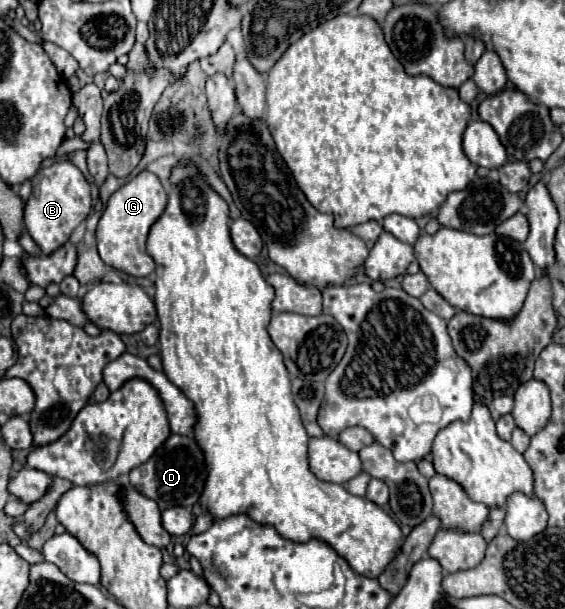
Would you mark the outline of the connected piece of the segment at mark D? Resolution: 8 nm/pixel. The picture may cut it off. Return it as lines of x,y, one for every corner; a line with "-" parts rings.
171,434
161,448
141,466
133,468
129,472
129,482
147,498
155,500
161,510
171,508
171,506
183,506
183,508
193,508
205,488
207,482
207,464
203,450
199,448
197,440
193,436
181,436
181,434

